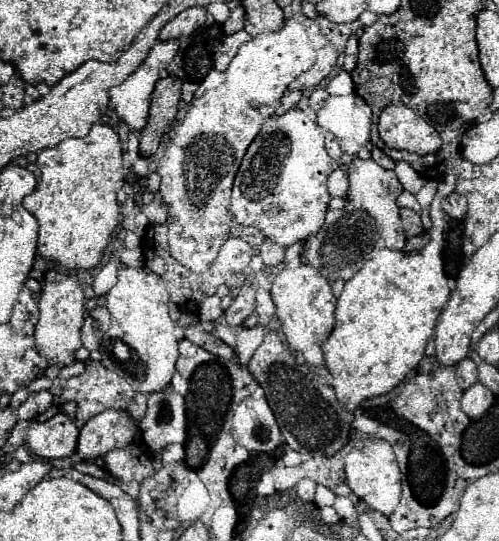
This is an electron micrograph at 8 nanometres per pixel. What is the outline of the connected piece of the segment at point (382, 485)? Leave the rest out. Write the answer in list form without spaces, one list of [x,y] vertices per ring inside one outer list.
[[[370,438],[360,440],[360,444],[364,444],[364,446],[354,448],[344,458],[346,482],[348,482],[350,490],[362,502],[366,502],[372,510],[376,510],[384,516],[390,516],[394,512],[394,508],[398,506],[398,502],[400,502],[400,468],[394,460],[392,446],[384,440],[370,440]]]

